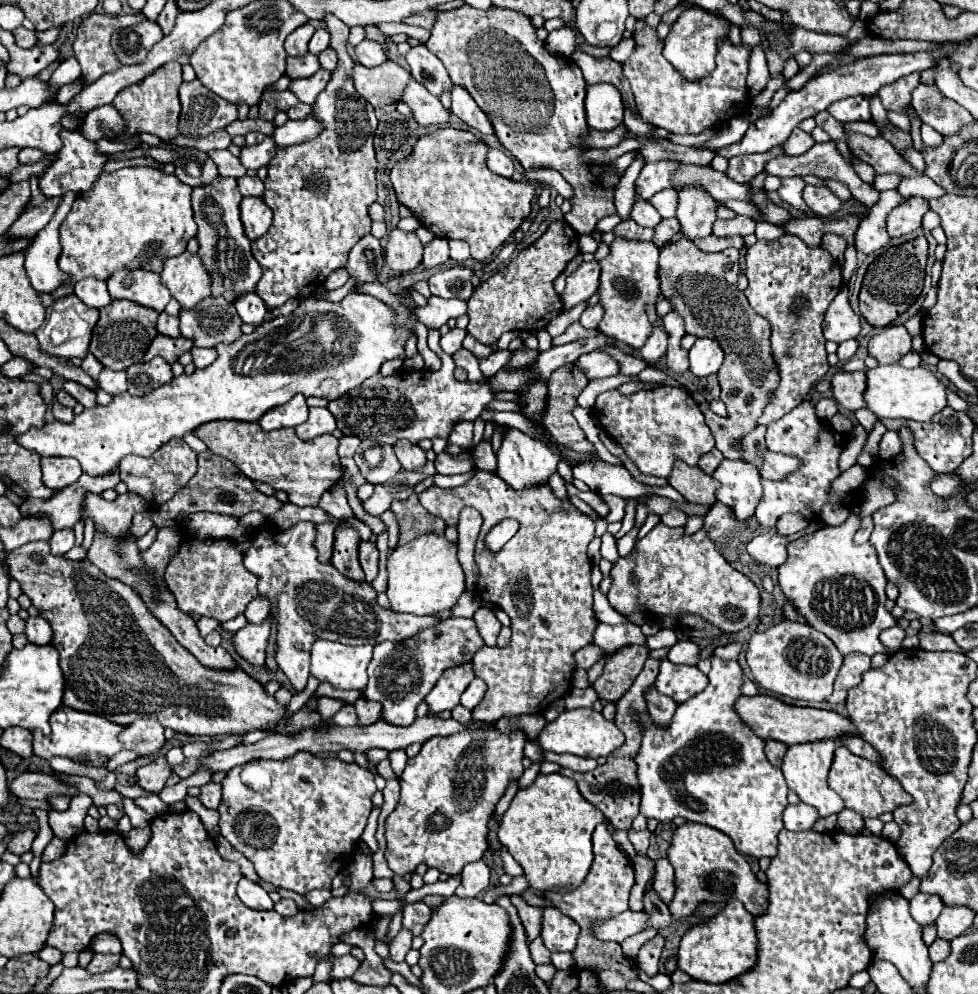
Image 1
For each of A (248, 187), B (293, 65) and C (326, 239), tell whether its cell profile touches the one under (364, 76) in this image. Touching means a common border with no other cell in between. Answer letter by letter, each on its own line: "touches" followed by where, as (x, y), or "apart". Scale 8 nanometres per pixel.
A: apart
B: apart
C: touches (359, 93)

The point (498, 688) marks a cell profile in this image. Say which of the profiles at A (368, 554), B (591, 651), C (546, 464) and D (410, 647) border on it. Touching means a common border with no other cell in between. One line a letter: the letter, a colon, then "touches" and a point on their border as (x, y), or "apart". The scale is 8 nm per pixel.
A: apart
B: touches (576, 652)
C: touches (513, 487)
D: touches (477, 650)

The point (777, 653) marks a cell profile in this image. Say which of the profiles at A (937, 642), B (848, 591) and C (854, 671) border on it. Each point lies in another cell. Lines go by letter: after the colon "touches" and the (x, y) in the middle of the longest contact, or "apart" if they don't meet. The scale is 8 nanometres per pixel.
A: apart
B: touches (825, 636)
C: touches (835, 677)

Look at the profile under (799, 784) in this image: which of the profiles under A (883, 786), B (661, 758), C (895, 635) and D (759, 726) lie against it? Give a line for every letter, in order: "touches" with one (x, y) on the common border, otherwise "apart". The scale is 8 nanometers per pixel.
A: touches (827, 779)
B: touches (784, 778)
C: apart
D: touches (812, 740)

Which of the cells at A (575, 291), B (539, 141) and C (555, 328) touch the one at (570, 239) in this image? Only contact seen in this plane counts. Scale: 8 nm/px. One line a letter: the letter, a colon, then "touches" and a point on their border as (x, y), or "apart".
A: touches (561, 302)
B: touches (571, 227)
C: touches (553, 318)

